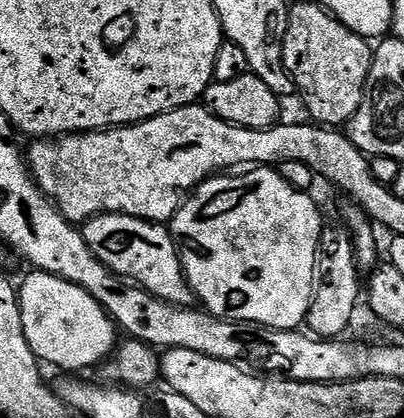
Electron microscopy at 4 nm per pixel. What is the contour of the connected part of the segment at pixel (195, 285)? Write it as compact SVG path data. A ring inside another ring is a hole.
M253 167L240 175L214 175L189 194L184 205L177 210L171 222L173 242L177 245L177 254L185 272L185 278L193 296L203 306L205 312L213 313L225 321L243 321L251 325L265 325L269 329L297 329L306 324L309 315L309 304L313 298L315 282L315 251L319 247L319 235L323 228L321 213L312 201L309 193L299 191L281 177L280 172L273 167Z

